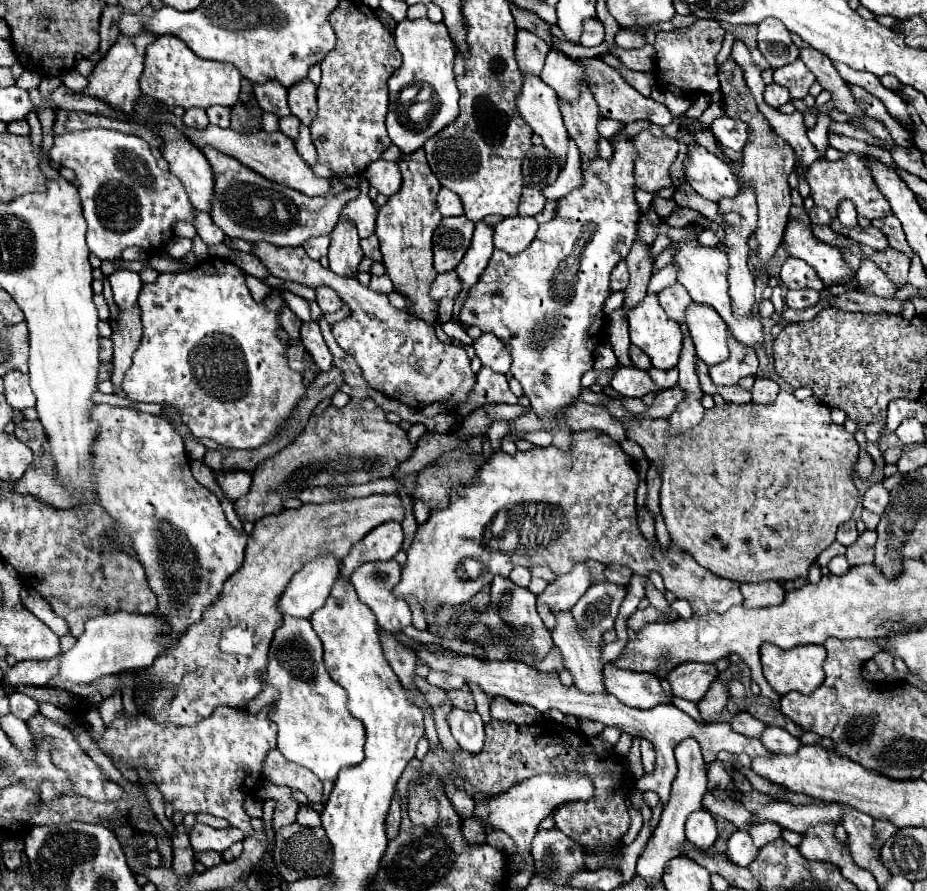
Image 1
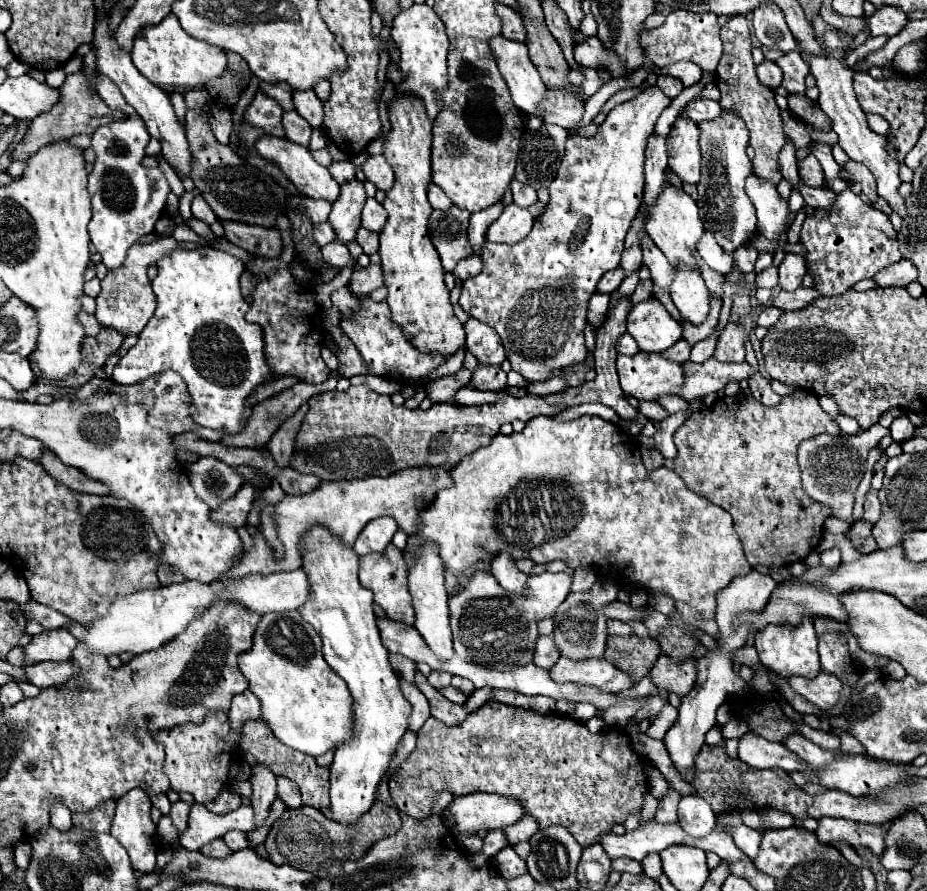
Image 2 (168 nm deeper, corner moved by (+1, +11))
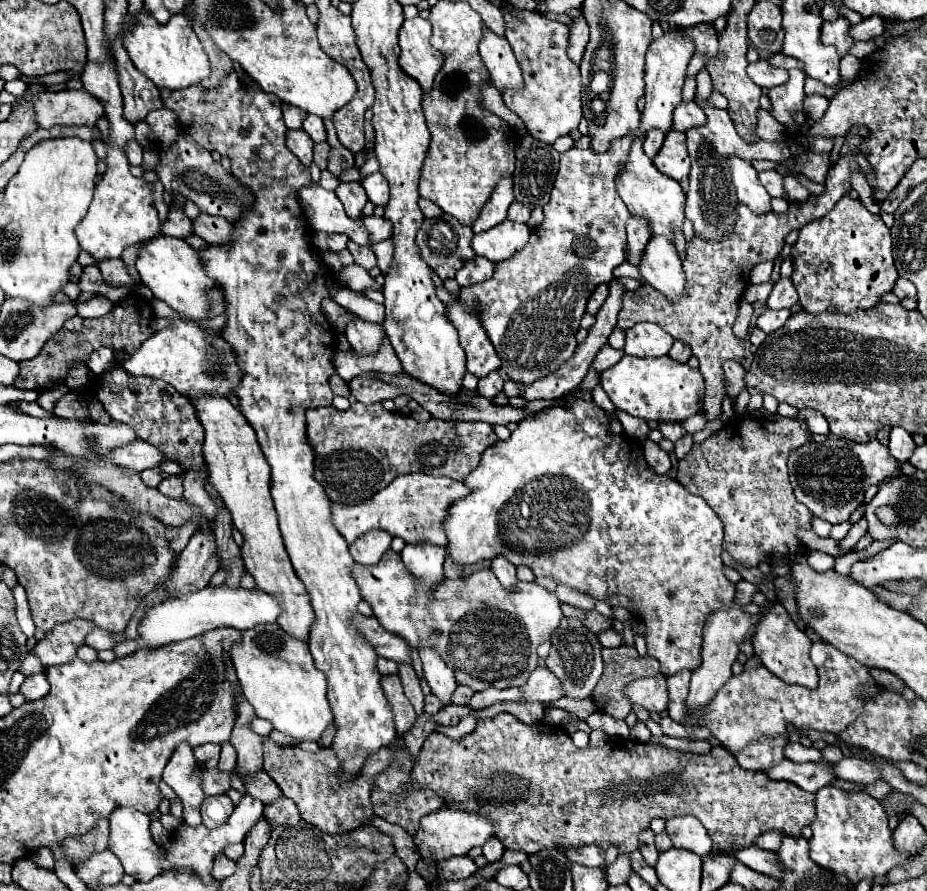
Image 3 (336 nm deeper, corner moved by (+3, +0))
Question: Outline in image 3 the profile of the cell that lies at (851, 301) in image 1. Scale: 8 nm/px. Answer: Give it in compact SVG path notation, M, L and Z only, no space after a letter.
M765 310L765 312L757 318L757 328L761 328L765 334L775 332L777 328L781 328L781 326L787 322L789 316L791 316L789 310L777 310L777 312Z

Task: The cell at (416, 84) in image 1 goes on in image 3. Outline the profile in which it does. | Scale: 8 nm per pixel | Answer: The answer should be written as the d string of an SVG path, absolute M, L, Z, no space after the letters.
M415 16L413 20L405 20L399 30L399 66L415 78L425 92L433 86L433 78L437 70L441 68L441 52L437 52L429 44L431 36L431 24L429 20L423 20Z

